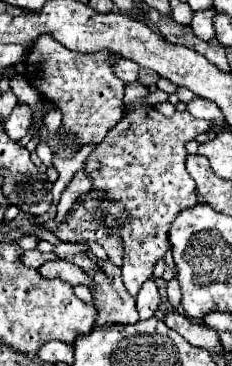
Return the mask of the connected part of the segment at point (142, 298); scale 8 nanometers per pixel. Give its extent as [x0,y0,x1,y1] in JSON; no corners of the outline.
[137,279,159,319]

